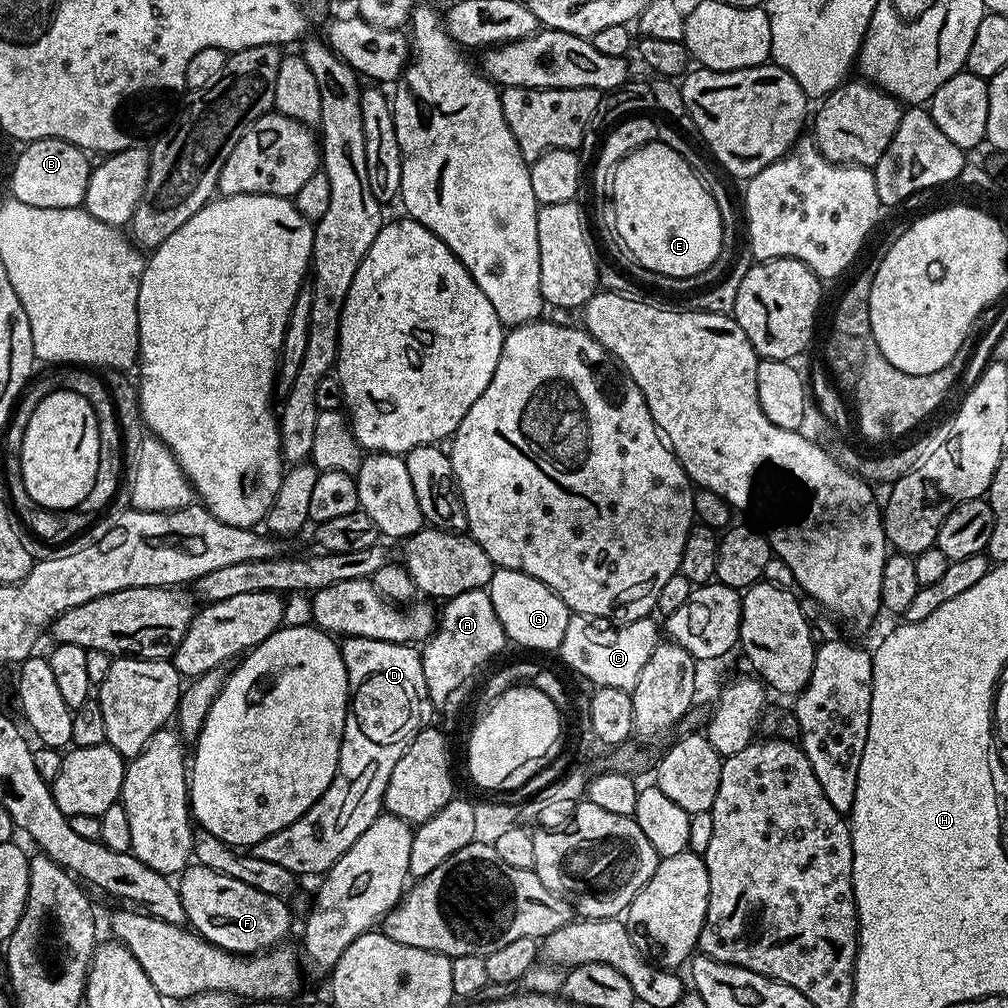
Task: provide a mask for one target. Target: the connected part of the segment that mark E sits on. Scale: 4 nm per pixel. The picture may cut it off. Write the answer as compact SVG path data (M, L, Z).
M661 142L642 146L620 162L620 172L616 172L618 238L646 270L690 278L702 274L718 258L726 222L698 173L685 153Z

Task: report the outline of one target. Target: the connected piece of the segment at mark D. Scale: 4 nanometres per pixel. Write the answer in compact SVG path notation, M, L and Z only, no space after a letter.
M345 636L339 645L348 675L349 698L344 740L340 743L340 757L334 778L320 799L315 800L289 828L278 830L278 834L270 834L270 838L262 838L262 842L250 849L251 855L283 866L300 878L319 877L329 872L334 862L338 862L338 858L342 858L342 854L346 854L346 850L358 842L362 830L366 830L366 826L370 826L370 822L381 815L386 786L390 782L390 774L394 774L394 766L398 766L398 758L406 754L410 742L414 742L421 730L429 727L431 720L428 719L434 711L432 699L426 690L426 674L422 674L420 652L413 645L382 642L361 636Z

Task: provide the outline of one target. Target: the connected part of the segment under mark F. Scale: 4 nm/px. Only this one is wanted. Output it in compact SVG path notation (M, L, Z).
M193 863L179 873L178 887L182 910L186 910L186 921L191 931L214 946L227 952L235 952L238 956L250 956L277 947L283 941L280 939L292 928L292 912L284 905L287 903L281 897L262 894L262 890L254 890L254 886L246 886L246 882L238 882L238 878L230 878L218 870Z

